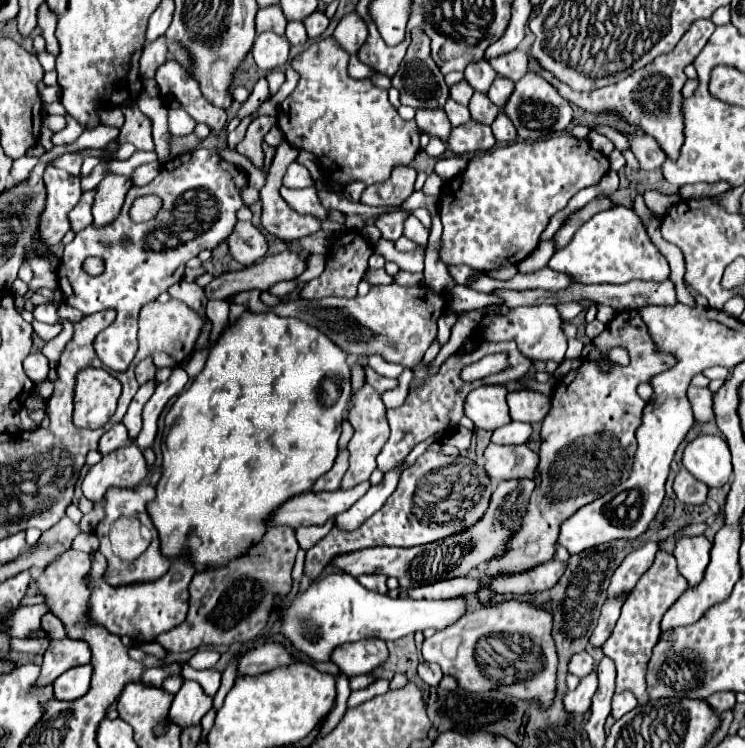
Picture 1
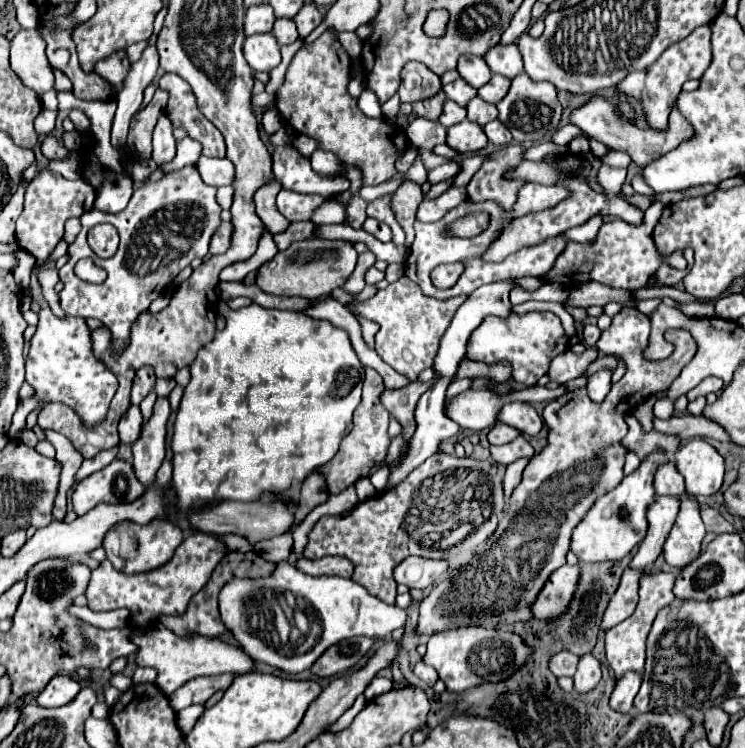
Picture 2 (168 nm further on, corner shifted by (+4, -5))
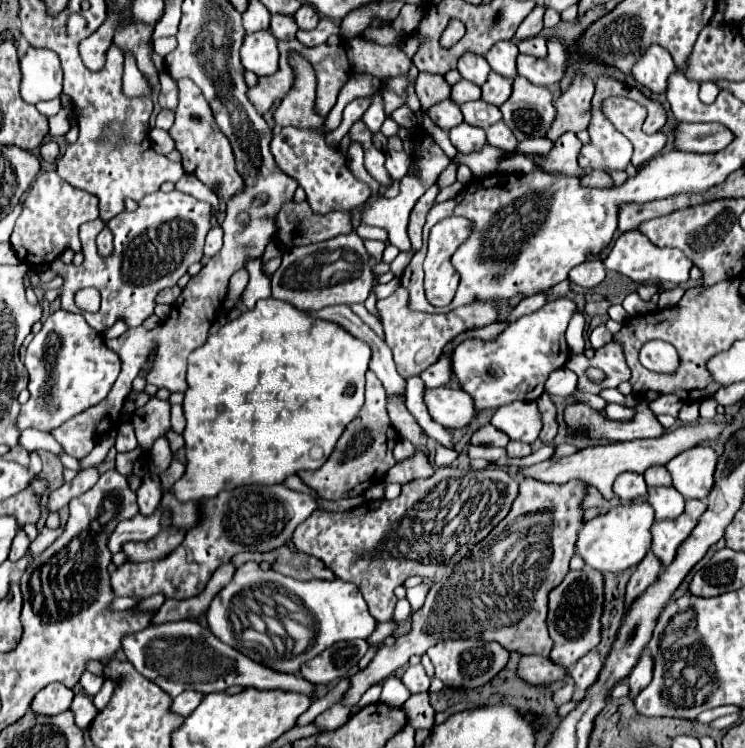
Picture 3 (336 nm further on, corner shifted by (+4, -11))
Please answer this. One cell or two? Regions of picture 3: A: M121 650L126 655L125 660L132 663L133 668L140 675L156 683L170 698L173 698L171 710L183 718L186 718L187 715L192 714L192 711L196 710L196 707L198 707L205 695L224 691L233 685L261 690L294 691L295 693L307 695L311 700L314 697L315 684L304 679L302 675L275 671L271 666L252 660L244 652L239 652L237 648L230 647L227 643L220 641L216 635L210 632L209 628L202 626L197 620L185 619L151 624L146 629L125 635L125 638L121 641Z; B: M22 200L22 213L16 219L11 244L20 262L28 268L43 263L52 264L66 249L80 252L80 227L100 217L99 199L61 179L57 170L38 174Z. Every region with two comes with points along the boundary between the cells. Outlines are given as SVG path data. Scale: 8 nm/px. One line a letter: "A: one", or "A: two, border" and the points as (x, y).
A: two, border (204, 695), (189, 689), (180, 692), (173, 698)
B: one

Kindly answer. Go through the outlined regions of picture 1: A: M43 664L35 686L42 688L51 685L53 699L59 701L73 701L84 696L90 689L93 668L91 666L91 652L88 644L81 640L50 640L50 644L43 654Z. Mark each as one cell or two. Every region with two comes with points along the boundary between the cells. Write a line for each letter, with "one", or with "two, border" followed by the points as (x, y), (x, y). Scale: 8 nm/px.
A: two, border (88, 664), (84, 663), (79, 666), (70, 667), (51, 685)

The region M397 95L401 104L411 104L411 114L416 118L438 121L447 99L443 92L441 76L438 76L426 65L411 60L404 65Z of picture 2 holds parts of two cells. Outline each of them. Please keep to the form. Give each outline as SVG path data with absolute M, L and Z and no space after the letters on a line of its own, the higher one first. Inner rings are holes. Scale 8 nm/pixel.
M411 60L404 65L397 95L401 104L414 104L435 97L443 92L441 76L438 76L426 65Z
M441 92L435 97L431 97L431 99L417 101L411 104L411 114L416 115L416 118L428 119L428 121L438 121L443 111L445 99L447 99L445 93Z

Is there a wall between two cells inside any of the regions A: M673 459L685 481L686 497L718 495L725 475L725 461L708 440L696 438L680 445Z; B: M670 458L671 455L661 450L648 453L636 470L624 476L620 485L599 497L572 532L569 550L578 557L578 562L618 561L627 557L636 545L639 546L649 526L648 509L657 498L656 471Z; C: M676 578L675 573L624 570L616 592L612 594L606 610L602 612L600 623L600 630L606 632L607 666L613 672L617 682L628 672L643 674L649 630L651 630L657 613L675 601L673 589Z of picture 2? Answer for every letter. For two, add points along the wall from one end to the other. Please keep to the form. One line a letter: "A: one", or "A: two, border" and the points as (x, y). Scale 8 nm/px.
A: one
B: one
C: two, border (646, 571), (638, 580), (638, 599), (635, 608), (627, 617), (606, 632)

